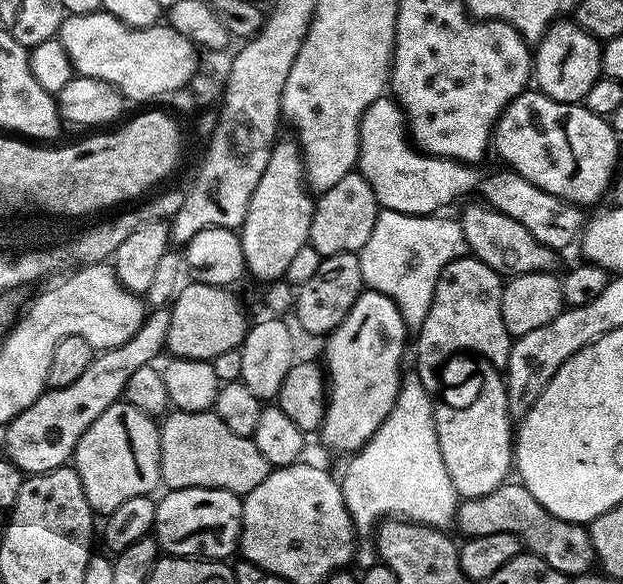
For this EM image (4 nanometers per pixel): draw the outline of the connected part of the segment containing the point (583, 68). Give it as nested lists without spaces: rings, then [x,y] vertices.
[[[561,19],[552,22],[534,45],[534,81],[539,92],[550,99],[583,102],[584,97],[602,76],[600,71],[601,42],[594,35],[582,31],[575,20]]]

